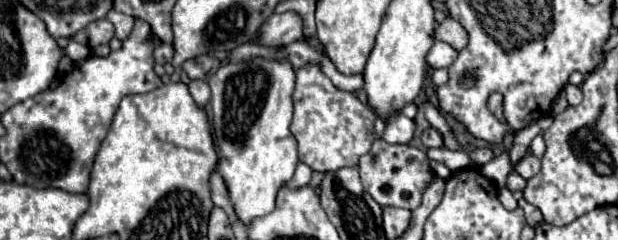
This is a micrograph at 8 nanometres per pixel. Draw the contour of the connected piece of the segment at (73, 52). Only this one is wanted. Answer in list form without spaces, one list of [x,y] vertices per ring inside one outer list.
[[[70,39],[68,41],[68,47],[66,47],[66,55],[72,59],[72,61],[80,61],[80,59],[86,59],[90,55],[90,47],[88,45],[80,45],[78,41]]]

